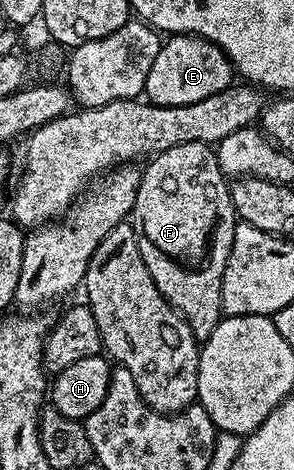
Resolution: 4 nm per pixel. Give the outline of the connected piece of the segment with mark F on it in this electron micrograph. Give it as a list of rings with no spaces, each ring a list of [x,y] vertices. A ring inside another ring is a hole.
[[[205,142],[176,144],[176,148],[161,150],[153,155],[146,164],[132,211],[132,225],[138,237],[140,256],[144,256],[144,264],[148,264],[148,272],[152,272],[152,280],[156,280],[156,288],[160,288],[174,309],[182,313],[195,338],[204,340],[212,336],[224,317],[224,268],[232,252],[232,240],[240,221],[232,204],[231,183],[220,168],[215,147]]]

